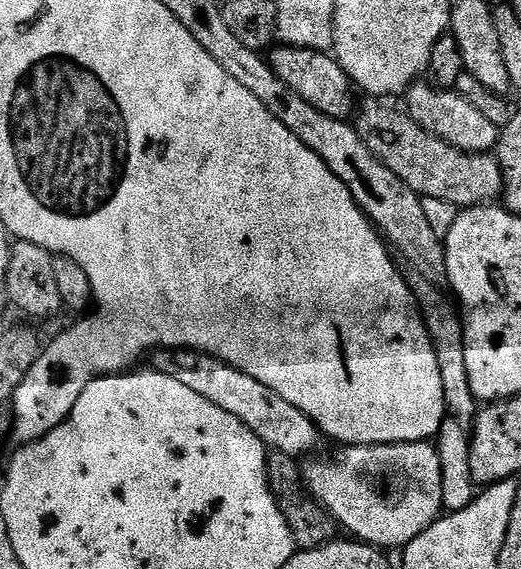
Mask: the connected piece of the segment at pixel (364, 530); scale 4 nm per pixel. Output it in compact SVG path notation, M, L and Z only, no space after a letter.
M432 442L372 443L342 446L330 459L309 457L303 463L304 486L321 506L333 514L354 540L378 549L403 549L443 514L443 465Z

